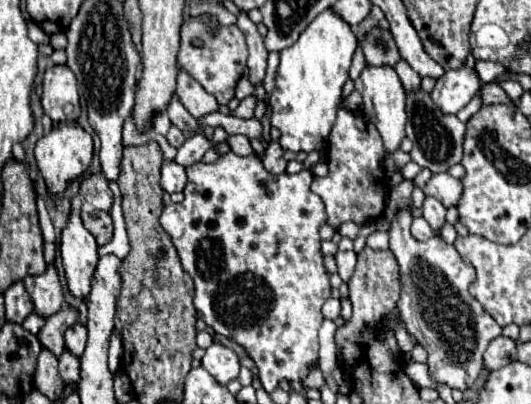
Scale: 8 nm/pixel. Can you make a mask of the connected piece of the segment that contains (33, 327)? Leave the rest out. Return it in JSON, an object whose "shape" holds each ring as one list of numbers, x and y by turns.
{"shape":[[31,313,25,321,23,321,23,325,25,325,25,329,29,329,31,333,39,333,39,329,45,325,45,319,41,317,41,315,37,315,37,313]]}

